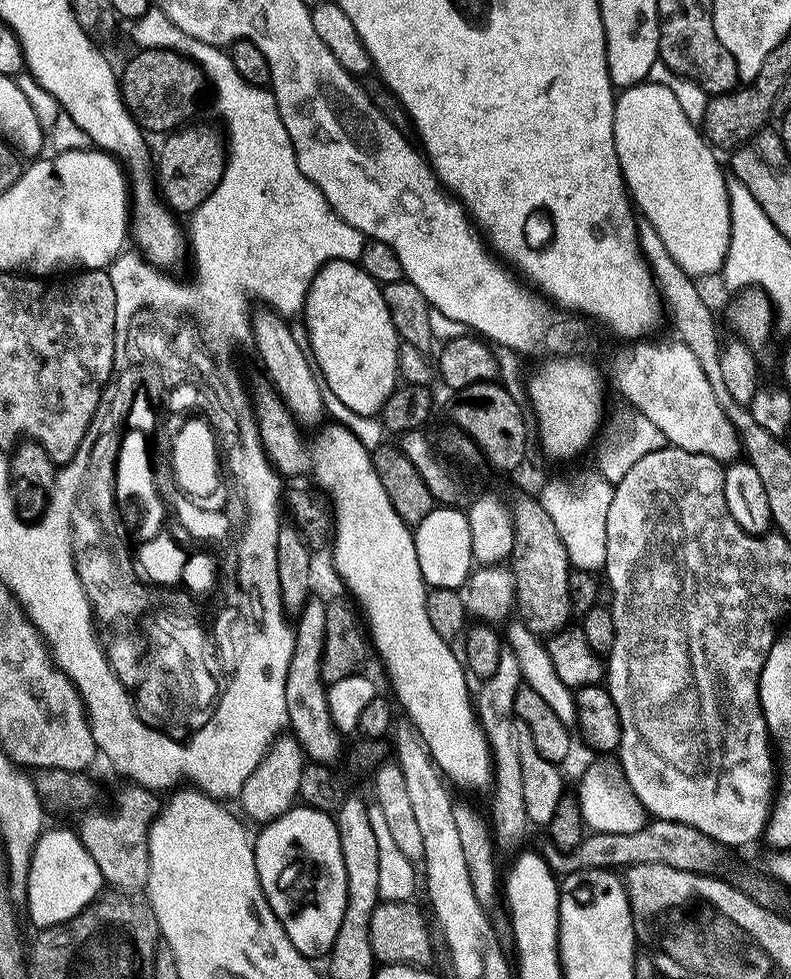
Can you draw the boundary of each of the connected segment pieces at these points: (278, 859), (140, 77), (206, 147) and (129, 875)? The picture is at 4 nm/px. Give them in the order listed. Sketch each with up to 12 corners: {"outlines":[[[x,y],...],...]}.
{"outlines":[[[297,806],[254,840],[258,878],[303,956],[348,901],[335,819]],[[145,48],[120,93],[145,133],[172,134],[196,112],[206,77],[177,52]],[[192,127],[158,152],[158,192],[198,211],[226,167],[219,138]],[[124,786],[113,812],[78,827],[105,885],[147,889],[145,793]]]}

